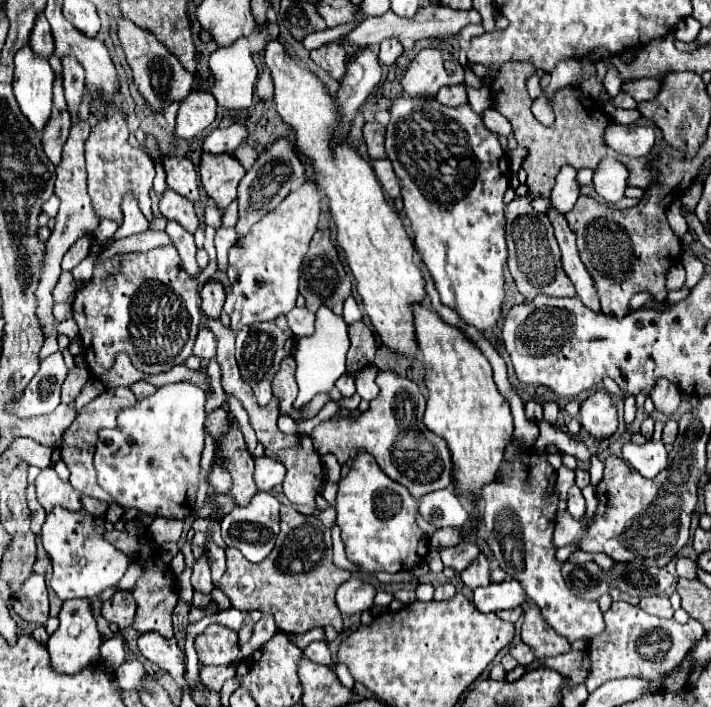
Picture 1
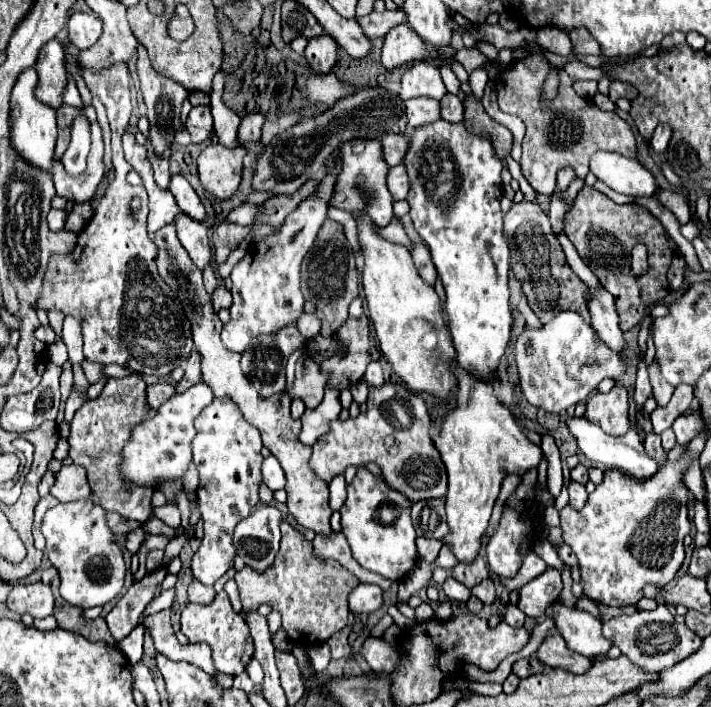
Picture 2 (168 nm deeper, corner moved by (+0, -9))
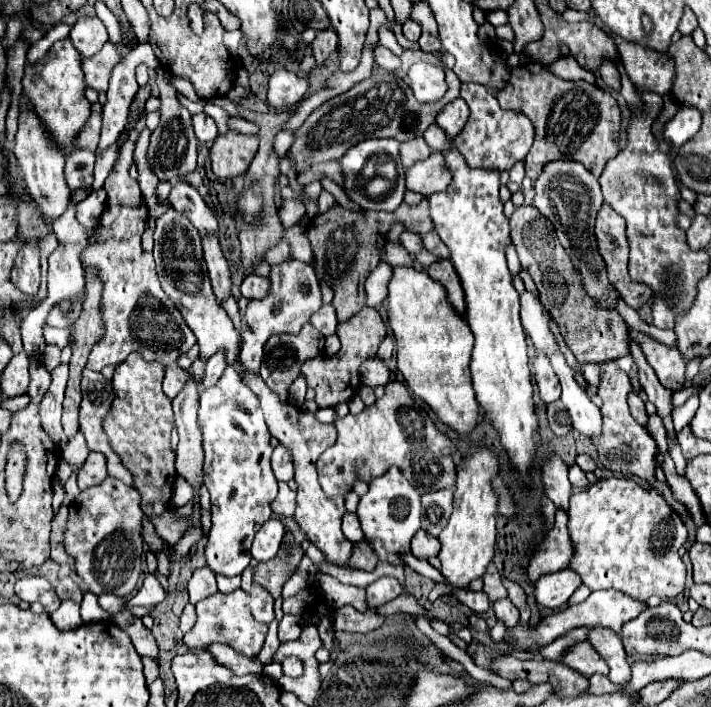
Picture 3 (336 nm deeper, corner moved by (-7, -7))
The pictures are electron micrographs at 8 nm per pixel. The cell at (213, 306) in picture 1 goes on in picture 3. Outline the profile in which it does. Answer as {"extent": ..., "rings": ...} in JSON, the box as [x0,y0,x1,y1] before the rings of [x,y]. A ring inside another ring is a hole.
{"extent":[241,275,269,299],"rings":[[[259,275],[245,277],[245,281],[241,285],[241,293],[243,293],[243,297],[249,297],[249,299],[265,297],[269,293],[269,279],[267,277],[259,277]]]}

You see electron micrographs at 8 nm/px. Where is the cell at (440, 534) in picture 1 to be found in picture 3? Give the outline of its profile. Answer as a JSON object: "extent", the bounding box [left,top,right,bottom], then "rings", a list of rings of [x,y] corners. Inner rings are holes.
{"extent":[411,529,439,559],"rings":[[[419,529],[415,533],[415,537],[411,539],[411,553],[417,559],[429,559],[435,557],[439,553],[439,541],[435,537],[431,537],[429,533],[425,533],[423,529]]]}

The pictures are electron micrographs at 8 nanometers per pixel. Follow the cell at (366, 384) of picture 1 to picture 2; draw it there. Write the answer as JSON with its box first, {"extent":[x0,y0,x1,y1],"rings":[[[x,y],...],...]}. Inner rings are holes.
{"extent":[364,363,384,389],"rings":[[[370,363],[366,373],[364,373],[364,383],[372,389],[372,387],[380,387],[384,383],[384,377],[382,377],[382,367],[380,363]]]}

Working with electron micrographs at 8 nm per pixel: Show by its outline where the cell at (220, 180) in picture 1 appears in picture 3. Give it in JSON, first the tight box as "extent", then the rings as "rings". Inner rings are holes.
{"extent":[211,131,259,179],"rings":[[[237,131],[219,135],[211,145],[213,173],[221,179],[245,175],[249,163],[257,153],[257,147],[259,147],[257,135],[243,135]]]}

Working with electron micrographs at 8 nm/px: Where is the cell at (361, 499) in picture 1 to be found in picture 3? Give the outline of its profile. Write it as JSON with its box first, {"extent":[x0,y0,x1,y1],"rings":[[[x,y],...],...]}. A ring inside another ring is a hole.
{"extent":[357,467,421,565],"rings":[[[391,467],[385,475],[381,475],[369,483],[369,491],[359,501],[357,517],[361,521],[361,529],[363,529],[369,545],[375,549],[379,559],[395,563],[395,565],[403,565],[399,555],[409,553],[411,537],[419,531],[421,495],[403,477],[403,473],[397,467]]]}

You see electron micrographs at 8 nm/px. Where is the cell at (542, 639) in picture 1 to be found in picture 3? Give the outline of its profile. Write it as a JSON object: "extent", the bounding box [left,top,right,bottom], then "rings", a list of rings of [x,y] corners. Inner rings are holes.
{"extent":[563,645,609,677],"rings":[[[575,645],[575,649],[571,649],[571,653],[567,653],[567,657],[563,657],[565,665],[569,665],[571,669],[579,671],[585,677],[591,675],[607,675],[609,667],[603,661],[603,657],[593,649],[593,645]]]}

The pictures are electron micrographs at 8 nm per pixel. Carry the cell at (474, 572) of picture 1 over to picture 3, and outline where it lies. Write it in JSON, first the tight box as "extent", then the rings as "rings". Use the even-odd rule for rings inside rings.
{"extent":[493,599,519,629],"rings":[[[509,599],[497,601],[497,603],[493,605],[493,611],[495,611],[497,619],[507,625],[507,629],[513,629],[513,627],[519,623],[519,609],[517,609]]]}

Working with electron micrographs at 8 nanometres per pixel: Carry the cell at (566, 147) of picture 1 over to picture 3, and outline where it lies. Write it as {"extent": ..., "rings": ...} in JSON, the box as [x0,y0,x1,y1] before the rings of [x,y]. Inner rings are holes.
{"extent":[497,63,619,177],"rings":[[[523,63],[511,69],[507,89],[497,93],[503,109],[513,109],[527,115],[535,127],[535,143],[525,157],[525,175],[539,177],[543,165],[555,159],[579,161],[595,177],[601,175],[607,159],[619,151],[619,121],[617,101],[597,85],[587,81],[563,81],[537,63]]]}

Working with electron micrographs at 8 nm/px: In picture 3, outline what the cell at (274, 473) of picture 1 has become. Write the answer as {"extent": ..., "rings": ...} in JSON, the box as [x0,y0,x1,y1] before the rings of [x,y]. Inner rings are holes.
{"extent":[271,445,293,481],"rings":[[[283,445],[275,447],[273,457],[271,457],[271,465],[273,465],[277,481],[293,479],[293,457],[287,447],[283,447]]]}

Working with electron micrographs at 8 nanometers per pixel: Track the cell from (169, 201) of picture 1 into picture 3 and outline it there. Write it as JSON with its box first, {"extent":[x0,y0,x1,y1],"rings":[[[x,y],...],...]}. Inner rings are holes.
{"extent":[203,235,231,303],"rings":[[[215,235],[203,237],[203,251],[205,251],[205,263],[207,263],[207,269],[209,269],[213,293],[217,297],[217,303],[221,303],[231,295],[229,263],[221,253],[221,247],[219,247],[219,241],[217,241]]]}

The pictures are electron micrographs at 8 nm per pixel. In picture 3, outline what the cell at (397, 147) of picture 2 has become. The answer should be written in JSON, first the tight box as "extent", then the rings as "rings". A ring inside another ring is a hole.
{"extent":[401,137,431,167],"rings":[[[415,137],[415,141],[401,143],[401,163],[403,167],[411,167],[413,163],[427,159],[431,155],[431,147],[425,143],[423,137]]]}

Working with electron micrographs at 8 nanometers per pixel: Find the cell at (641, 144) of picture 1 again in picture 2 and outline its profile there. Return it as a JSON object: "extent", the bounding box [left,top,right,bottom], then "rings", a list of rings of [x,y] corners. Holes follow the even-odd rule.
{"extent":[652,125,670,151],"rings":[[[658,125],[654,135],[652,135],[652,149],[654,151],[664,151],[668,147],[668,141],[670,141],[670,127],[668,125]]]}

